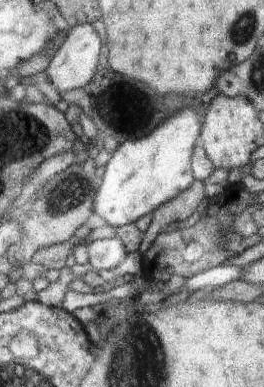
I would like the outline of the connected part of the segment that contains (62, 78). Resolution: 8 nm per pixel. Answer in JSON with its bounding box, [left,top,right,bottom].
[46,23,104,92]

